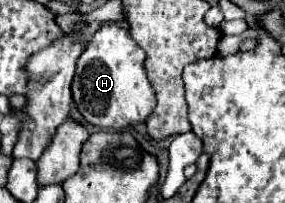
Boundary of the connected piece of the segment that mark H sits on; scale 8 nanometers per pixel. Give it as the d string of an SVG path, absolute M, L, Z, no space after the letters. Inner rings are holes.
M102 24L76 62L72 94L80 114L94 126L114 130L144 122L156 106L156 94L148 82L144 60L144 50L130 38L128 30L118 24Z

